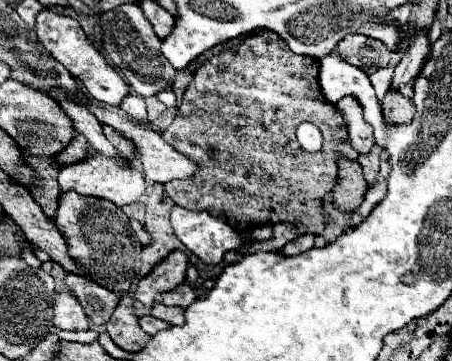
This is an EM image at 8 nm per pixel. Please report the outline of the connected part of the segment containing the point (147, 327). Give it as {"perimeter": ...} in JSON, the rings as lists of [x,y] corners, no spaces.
{"perimeter":[[[144,315],[144,317],[140,317],[140,319],[138,319],[138,323],[140,323],[140,327],[142,327],[148,335],[156,335],[158,331],[162,331],[162,329],[168,329],[168,327],[170,327],[168,323],[162,323],[160,319],[154,319],[152,315]]]}

